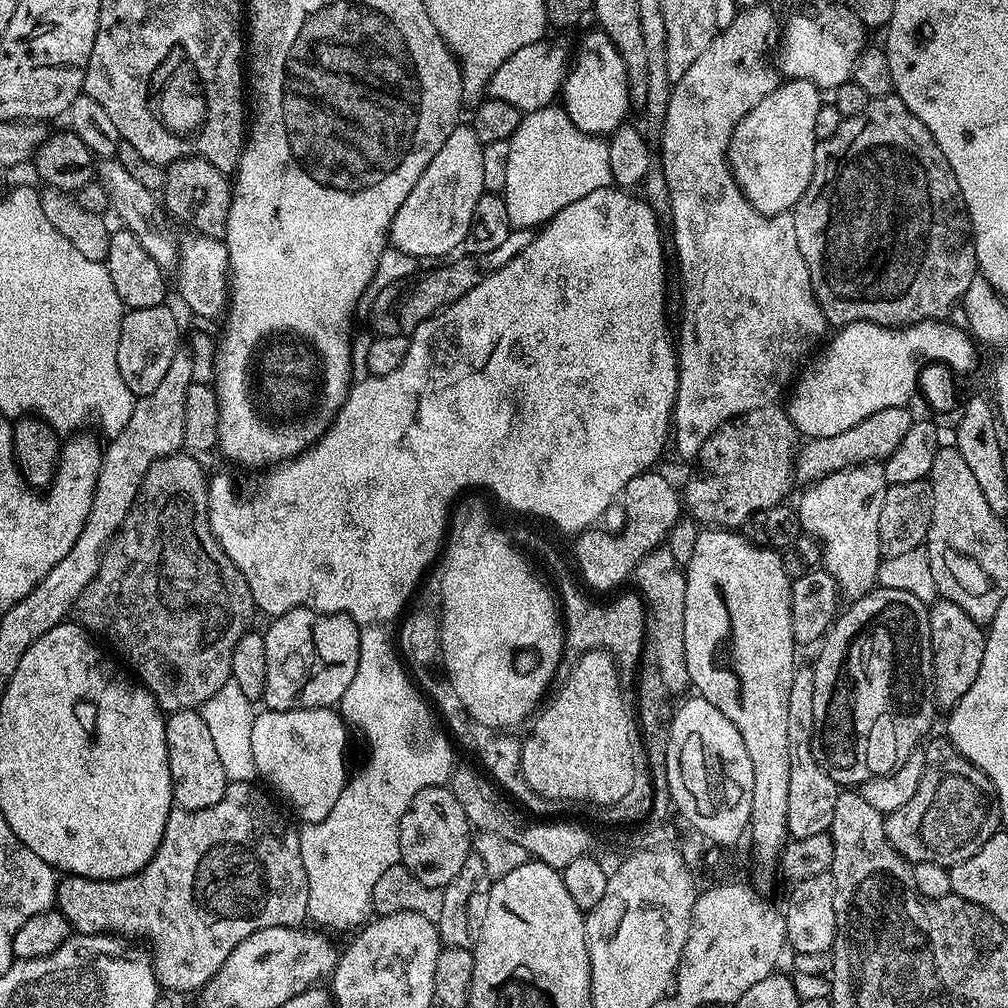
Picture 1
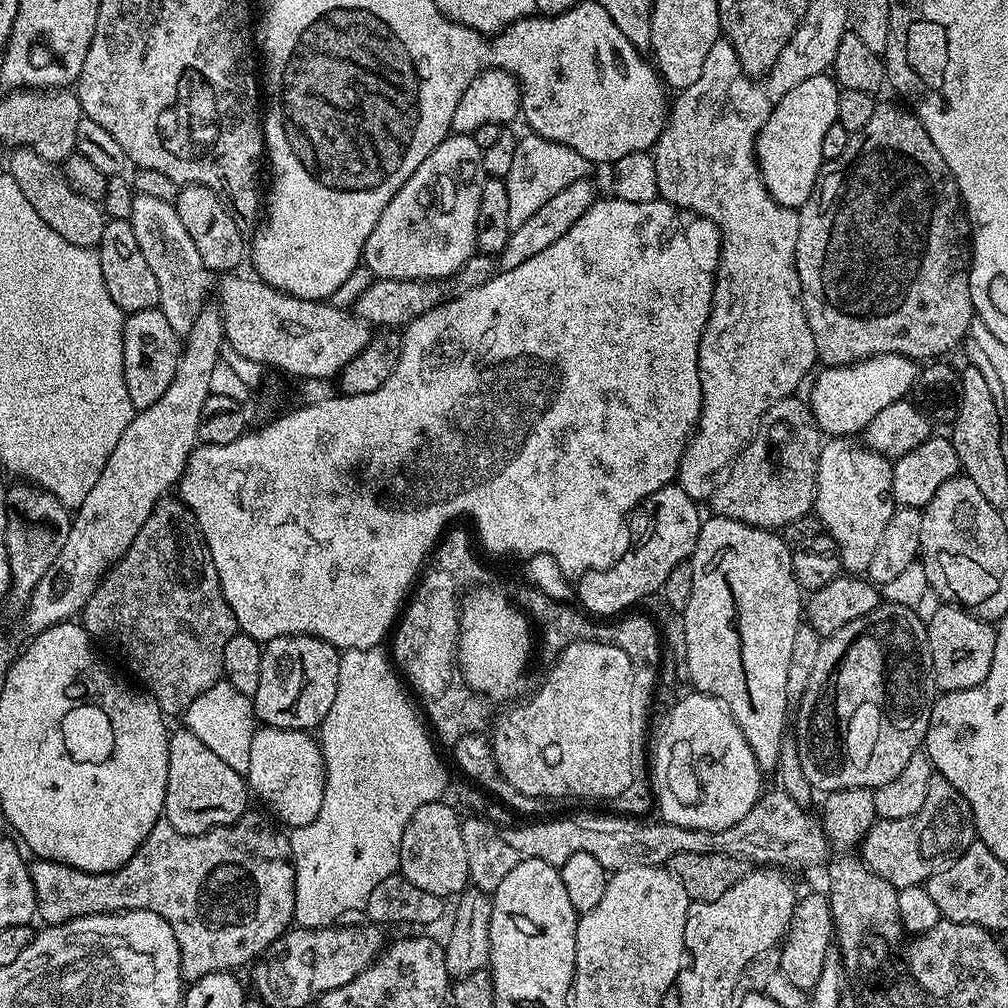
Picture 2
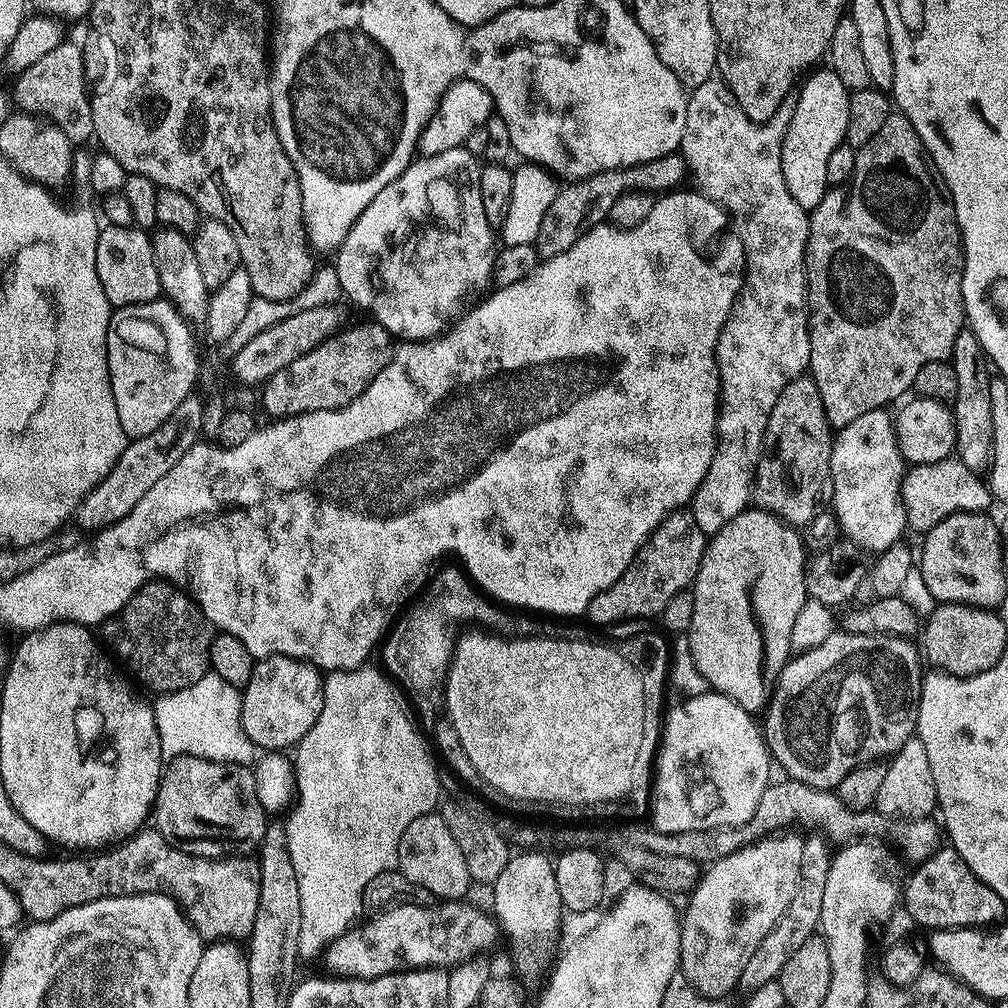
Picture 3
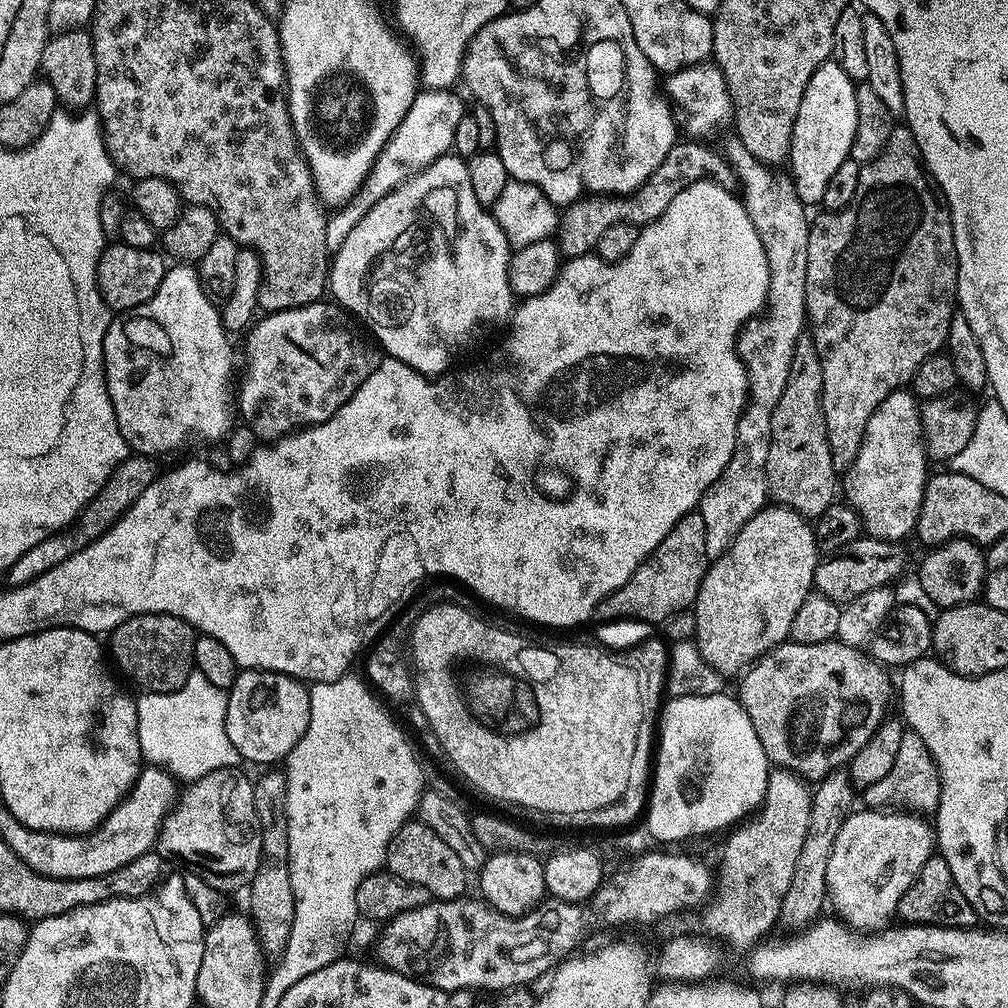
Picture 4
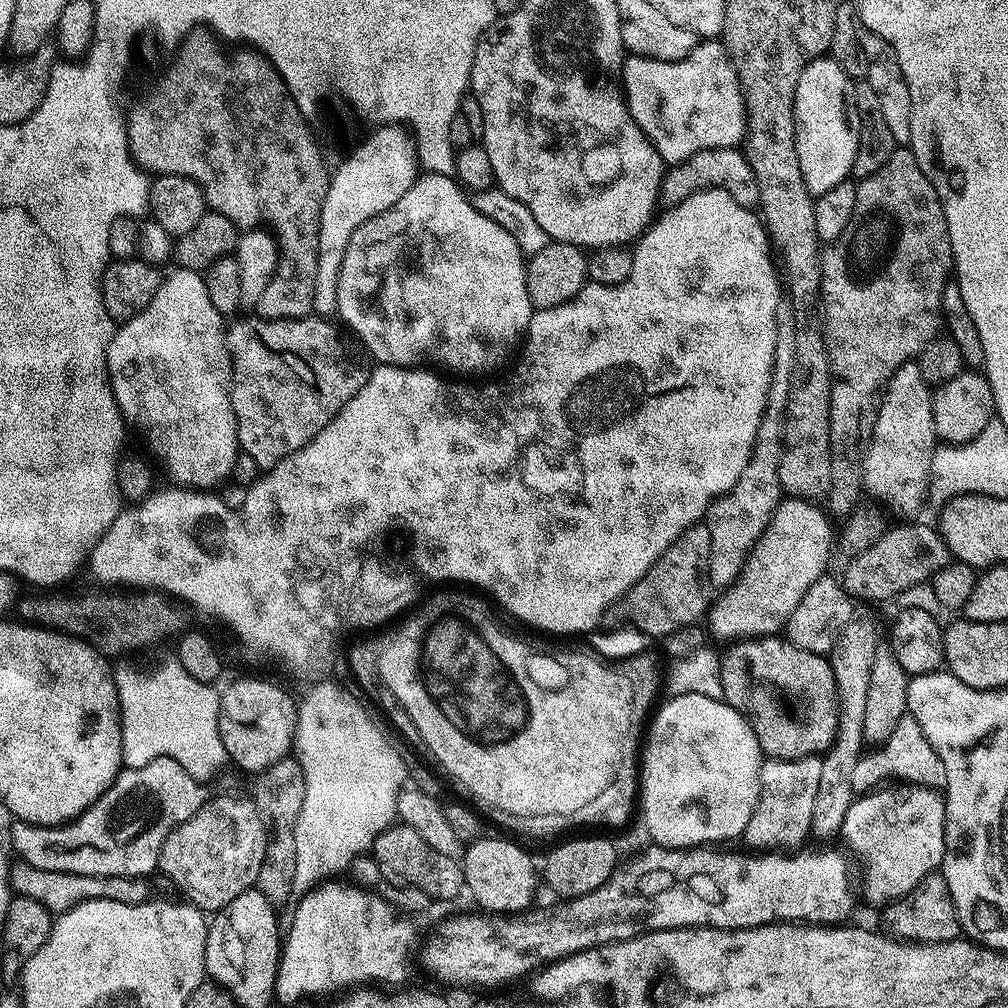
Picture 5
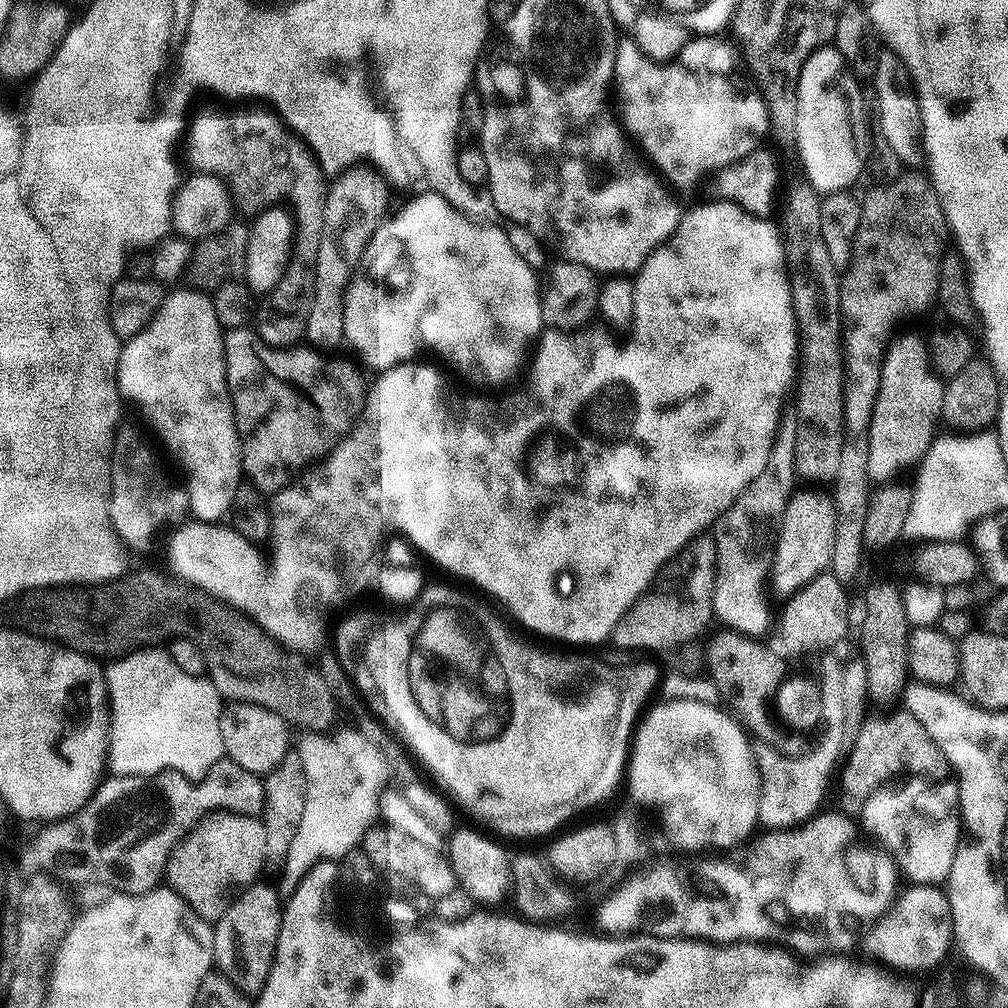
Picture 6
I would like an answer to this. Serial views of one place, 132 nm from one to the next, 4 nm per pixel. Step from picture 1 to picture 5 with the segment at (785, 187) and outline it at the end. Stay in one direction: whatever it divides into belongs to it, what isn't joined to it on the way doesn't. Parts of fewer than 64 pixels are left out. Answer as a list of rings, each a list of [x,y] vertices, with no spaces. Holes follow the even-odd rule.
[[[821,58],[810,62],[806,70],[802,70],[802,78],[798,78],[798,90],[794,94],[794,118],[802,182],[806,182],[806,190],[815,198],[852,176],[860,133],[853,77],[848,76],[834,59]]]

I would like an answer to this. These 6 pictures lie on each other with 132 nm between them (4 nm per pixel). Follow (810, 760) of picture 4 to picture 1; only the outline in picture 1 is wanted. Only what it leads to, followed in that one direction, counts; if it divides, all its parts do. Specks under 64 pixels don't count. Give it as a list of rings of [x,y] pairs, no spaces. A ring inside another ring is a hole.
[[[879,586],[867,592],[865,596],[859,596],[857,600],[851,601],[837,615],[836,621],[828,629],[828,635],[824,637],[819,645],[820,657],[812,668],[814,674],[814,726],[812,727],[812,753],[814,762],[830,774],[830,778],[837,786],[859,786],[865,784],[875,776],[890,774],[910,754],[921,747],[920,739],[932,728],[932,719],[938,715],[936,696],[932,693],[932,643],[930,642],[930,622],[928,621],[929,605],[924,604],[914,594],[906,594],[906,590],[890,590]]]

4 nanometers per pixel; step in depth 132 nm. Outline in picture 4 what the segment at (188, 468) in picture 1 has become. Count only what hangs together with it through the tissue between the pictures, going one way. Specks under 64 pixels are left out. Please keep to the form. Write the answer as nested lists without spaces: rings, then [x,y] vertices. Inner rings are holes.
[[[143,612],[112,629],[110,656],[114,664],[116,659],[115,667],[120,667],[140,690],[173,692],[186,686],[192,677],[197,635],[196,629],[180,616],[171,616],[169,612]]]

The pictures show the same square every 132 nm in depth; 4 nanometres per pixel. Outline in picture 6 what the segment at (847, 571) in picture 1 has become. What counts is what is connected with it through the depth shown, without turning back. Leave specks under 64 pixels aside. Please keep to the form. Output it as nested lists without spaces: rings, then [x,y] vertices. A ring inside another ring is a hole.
[[[897,337],[885,353],[880,365],[880,389],[878,398],[874,402],[874,414],[868,431],[870,442],[870,458],[868,459],[868,473],[877,485],[884,486],[895,478],[899,472],[907,468],[915,469],[924,455],[928,453],[928,447],[932,445],[936,424],[940,420],[940,407],[944,397],[944,384],[942,380],[932,372],[929,362],[929,345],[916,338]]]

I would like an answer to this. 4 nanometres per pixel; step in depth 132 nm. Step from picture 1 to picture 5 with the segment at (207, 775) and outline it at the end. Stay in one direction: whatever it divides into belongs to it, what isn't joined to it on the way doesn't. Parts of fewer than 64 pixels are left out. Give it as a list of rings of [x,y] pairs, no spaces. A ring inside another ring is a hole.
[[[216,796],[205,800],[203,806],[182,826],[172,829],[172,833],[162,842],[160,851],[159,875],[169,876],[182,891],[187,899],[205,913],[212,914],[224,908],[238,894],[255,885],[258,870],[262,870],[262,858],[266,854],[267,834],[255,803],[251,799],[243,800],[240,796]]]

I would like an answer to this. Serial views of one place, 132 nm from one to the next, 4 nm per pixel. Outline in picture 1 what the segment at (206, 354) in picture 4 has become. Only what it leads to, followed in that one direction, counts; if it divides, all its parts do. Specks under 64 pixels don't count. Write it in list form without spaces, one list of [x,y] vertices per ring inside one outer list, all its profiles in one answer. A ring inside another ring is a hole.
[[[159,304],[125,311],[122,334],[118,334],[118,370],[122,370],[122,379],[138,398],[158,390],[166,370],[170,370],[170,362],[174,362],[174,354],[181,348],[180,324],[168,306]]]

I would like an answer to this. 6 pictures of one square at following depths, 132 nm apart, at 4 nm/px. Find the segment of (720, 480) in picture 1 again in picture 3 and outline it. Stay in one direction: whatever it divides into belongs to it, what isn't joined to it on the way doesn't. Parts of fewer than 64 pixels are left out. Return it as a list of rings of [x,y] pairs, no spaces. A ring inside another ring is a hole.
[[[805,374],[792,380],[778,394],[778,402],[774,402],[774,410],[770,414],[770,422],[764,435],[764,453],[756,467],[754,481],[754,500],[764,511],[776,516],[786,524],[806,526],[816,515],[825,511],[832,503],[832,471],[830,470],[830,454],[834,429],[826,418],[826,410],[822,406],[822,394],[818,394],[818,386],[811,375]]]

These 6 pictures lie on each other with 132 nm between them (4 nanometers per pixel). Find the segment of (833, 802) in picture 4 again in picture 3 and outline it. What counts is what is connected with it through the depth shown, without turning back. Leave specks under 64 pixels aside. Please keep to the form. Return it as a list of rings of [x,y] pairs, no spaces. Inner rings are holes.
[[[808,834],[804,836],[804,845],[802,846],[802,866],[798,870],[798,882],[794,890],[794,898],[790,898],[790,906],[778,918],[774,930],[758,942],[758,950],[754,950],[750,962],[746,962],[746,967],[740,975],[739,991],[744,994],[757,992],[766,982],[780,979],[782,966],[790,958],[790,954],[795,954],[806,942],[806,938],[817,935],[820,919],[822,918],[822,897],[826,891],[826,878],[830,874],[832,865],[832,856],[830,855],[829,843],[818,834]]]

